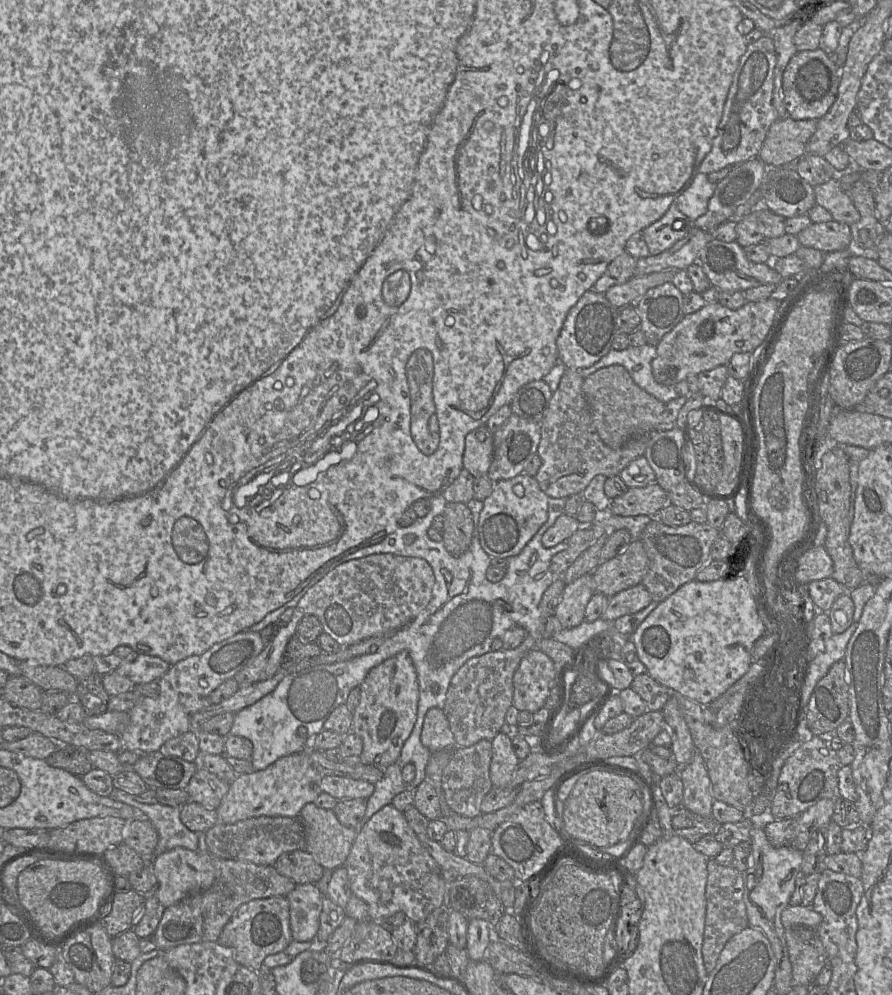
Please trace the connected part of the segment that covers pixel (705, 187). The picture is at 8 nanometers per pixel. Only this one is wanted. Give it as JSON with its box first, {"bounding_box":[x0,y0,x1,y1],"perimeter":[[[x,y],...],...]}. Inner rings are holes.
{"bounding_box":[675,173,716,222],"perimeter":[[[698,173],[692,184],[676,198],[675,203],[678,209],[693,222],[706,213],[715,188],[716,184],[709,181],[707,174]]]}

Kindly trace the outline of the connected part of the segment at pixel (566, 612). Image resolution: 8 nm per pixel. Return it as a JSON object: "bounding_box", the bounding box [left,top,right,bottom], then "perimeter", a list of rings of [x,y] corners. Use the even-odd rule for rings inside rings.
{"bounding_box":[554,573,596,629],"perimeter":[[[592,573],[584,574],[565,586],[554,614],[564,629],[576,627],[584,621],[586,606],[596,592]]]}

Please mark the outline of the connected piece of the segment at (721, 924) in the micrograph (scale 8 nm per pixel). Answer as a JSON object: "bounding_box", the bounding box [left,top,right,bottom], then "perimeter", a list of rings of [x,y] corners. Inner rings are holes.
{"bounding_box":[702,858,749,974],"perimeter":[[[715,858],[707,862],[706,885],[706,920],[702,944],[702,955],[705,969],[710,974],[716,967],[720,953],[725,944],[735,934],[749,926],[746,904],[744,902],[744,874],[734,866],[722,866]]]}

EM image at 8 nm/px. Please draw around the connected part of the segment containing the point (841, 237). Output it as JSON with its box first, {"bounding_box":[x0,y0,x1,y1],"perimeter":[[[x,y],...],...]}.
{"bounding_box":[796,220,852,253],"perimeter":[[[835,220],[812,222],[796,236],[802,246],[815,248],[824,253],[844,250],[851,246],[852,239],[850,226]]]}

